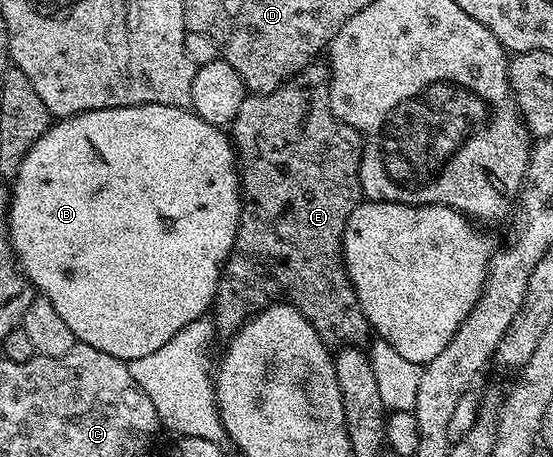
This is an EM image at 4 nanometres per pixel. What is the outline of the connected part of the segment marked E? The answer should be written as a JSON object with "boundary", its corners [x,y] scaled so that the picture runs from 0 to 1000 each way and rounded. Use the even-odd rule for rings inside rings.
{"boundary":[[[568,133],[561,144],[548,147],[544,155],[524,166],[499,197],[483,208],[447,206],[441,223],[434,230],[434,247],[427,247],[423,267],[414,271],[412,293],[421,311],[427,333],[427,354],[434,368],[434,442],[438,455],[430,468],[430,499],[423,534],[416,547],[416,565],[401,582],[401,604],[394,617],[394,630],[387,643],[383,665],[383,696],[387,713],[396,726],[421,729],[472,685],[490,663],[508,656],[521,663],[544,685],[571,720],[571,729],[582,748],[599,764],[609,764],[627,755],[660,753],[662,731],[671,731],[673,718],[667,702],[658,694],[651,676],[651,659],[644,650],[644,632],[626,595],[626,575],[618,567],[618,521],[629,475],[656,442],[658,429],[651,405],[651,379],[655,376],[655,293],[637,282],[622,265],[615,265],[597,236],[597,186],[593,179],[593,147],[588,136]]]}

